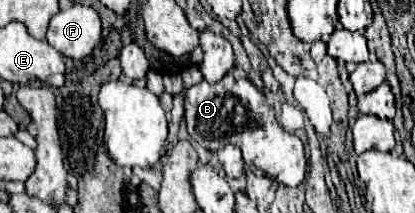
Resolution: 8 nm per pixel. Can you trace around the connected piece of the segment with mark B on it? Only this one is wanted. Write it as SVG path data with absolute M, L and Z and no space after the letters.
M226 75L214 85L200 81L186 89L184 115L188 133L202 147L218 151L226 143L234 143L242 149L246 165L256 165L258 169L270 173L278 183L288 187L298 187L302 183L306 173L304 145L294 133L286 133L278 125L274 109L268 107L262 91L258 91L252 81L234 79L234 75Z

